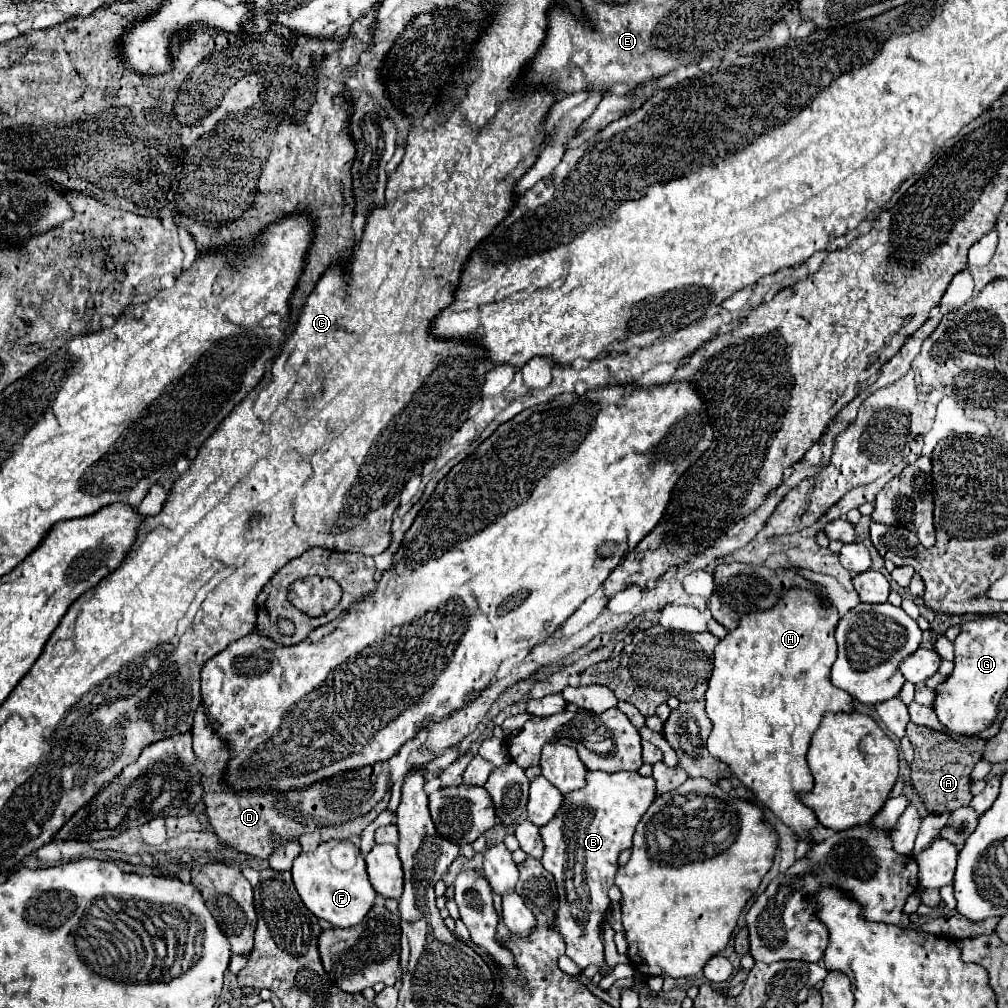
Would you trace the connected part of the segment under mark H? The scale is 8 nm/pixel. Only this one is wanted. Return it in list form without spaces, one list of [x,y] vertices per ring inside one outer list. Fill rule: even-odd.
[[[793,589],[791,593],[785,593],[783,595],[783,601],[779,601],[779,605],[775,605],[775,609],[769,609],[769,611],[759,611],[759,613],[751,613],[747,617],[743,617],[743,621],[739,623],[739,627],[735,631],[729,631],[727,637],[723,641],[719,641],[719,645],[715,647],[715,661],[713,661],[713,675],[711,675],[711,681],[709,681],[709,689],[705,693],[705,701],[707,701],[707,715],[713,723],[713,731],[707,739],[707,749],[709,753],[727,763],[729,769],[737,775],[737,779],[753,791],[755,799],[765,805],[769,811],[773,811],[773,815],[777,819],[781,819],[793,833],[795,833],[795,839],[801,843],[807,843],[807,853],[817,845],[813,839],[811,839],[811,831],[819,825],[817,823],[817,817],[815,817],[815,811],[813,809],[807,809],[807,805],[799,799],[805,791],[811,791],[813,787],[813,775],[807,767],[807,761],[805,761],[805,755],[807,755],[807,749],[811,745],[811,737],[813,733],[819,729],[821,725],[821,719],[825,713],[853,713],[853,697],[841,689],[837,689],[831,679],[829,679],[829,671],[831,671],[831,665],[835,663],[837,659],[837,643],[835,643],[835,629],[837,629],[837,623],[839,623],[839,615],[837,615],[837,609],[833,605],[823,605],[823,601],[819,601],[819,597],[815,597],[813,593],[807,593],[805,589]]]

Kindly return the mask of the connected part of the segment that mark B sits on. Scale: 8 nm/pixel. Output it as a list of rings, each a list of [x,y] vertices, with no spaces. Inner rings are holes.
[[[589,771],[587,785],[569,793],[551,825],[539,829],[545,843],[541,863],[555,877],[559,889],[559,909],[551,927],[563,937],[567,957],[571,957],[581,969],[597,965],[603,977],[613,971],[605,963],[605,949],[599,939],[599,929],[605,919],[603,911],[609,907],[607,891],[617,873],[619,853],[631,849],[635,827],[655,797],[657,791],[653,777],[643,777],[635,771],[621,771],[615,775]]]

